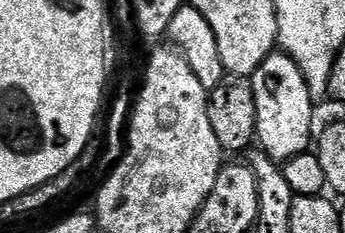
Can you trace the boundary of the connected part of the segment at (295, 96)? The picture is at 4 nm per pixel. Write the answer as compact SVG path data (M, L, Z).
M283 53L268 55L266 61L262 61L260 68L250 76L250 82L258 105L256 143L259 150L281 165L309 150L314 143L314 104L310 97L310 89L306 85L306 77L302 77L294 60Z

